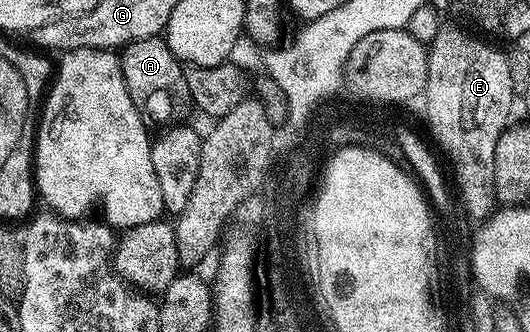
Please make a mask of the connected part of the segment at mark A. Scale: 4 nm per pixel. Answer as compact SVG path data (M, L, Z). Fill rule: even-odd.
M163 37L138 40L123 47L118 57L122 76L126 80L126 88L130 92L130 100L138 103L141 115L149 123L171 123L175 119L172 117L176 114L176 102L188 98L188 85L184 79L185 67L180 59L174 56L167 41Z

